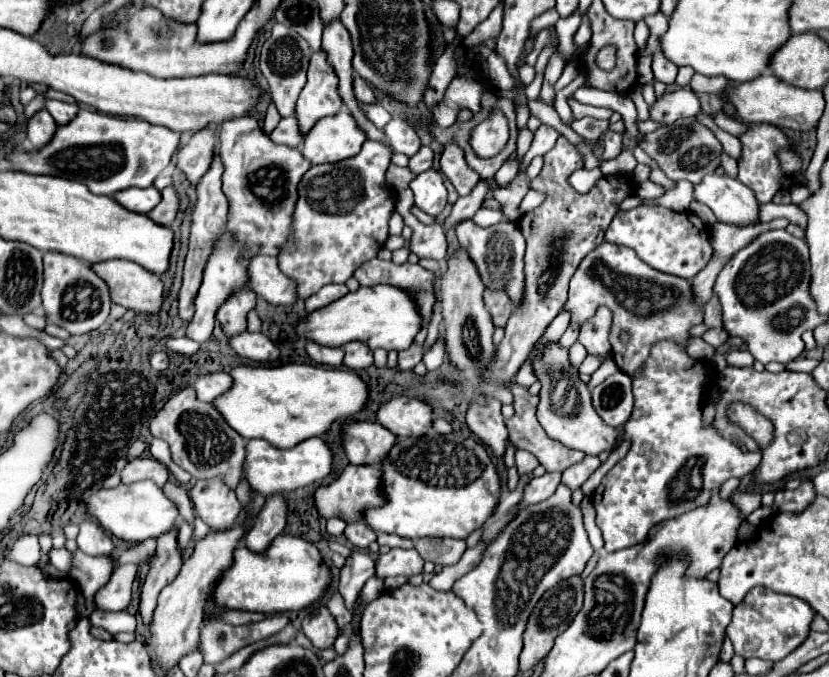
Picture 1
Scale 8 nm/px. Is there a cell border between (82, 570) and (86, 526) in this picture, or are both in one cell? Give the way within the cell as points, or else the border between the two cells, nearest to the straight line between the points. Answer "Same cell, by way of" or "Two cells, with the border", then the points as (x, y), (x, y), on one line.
Two cells, with the border (78, 550), (81, 550), (83, 553), (88, 553), (89, 555), (94, 556), (105, 556), (108, 554), (115, 553)

